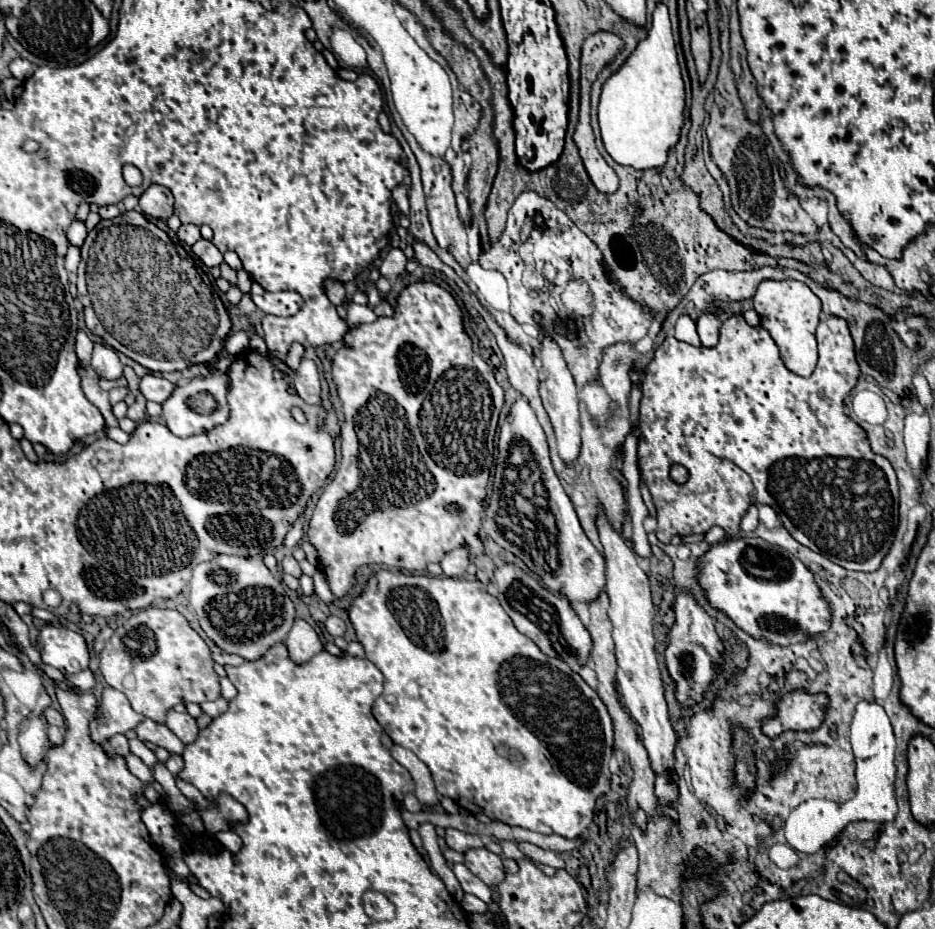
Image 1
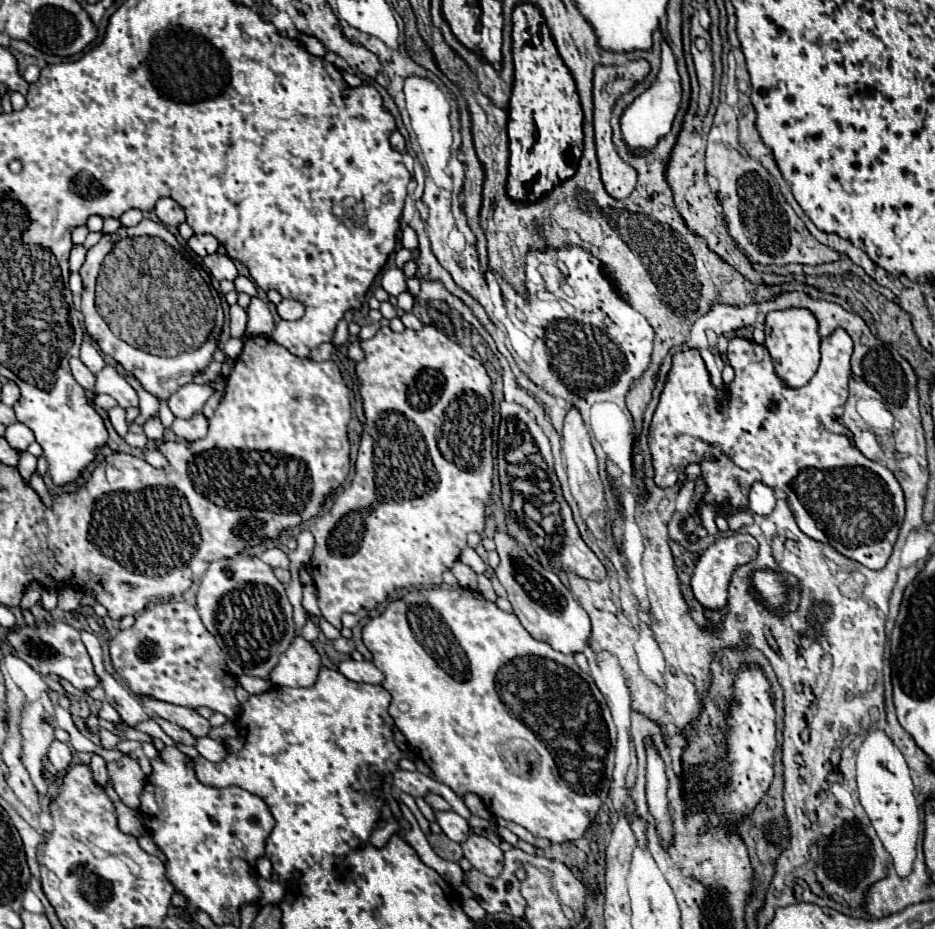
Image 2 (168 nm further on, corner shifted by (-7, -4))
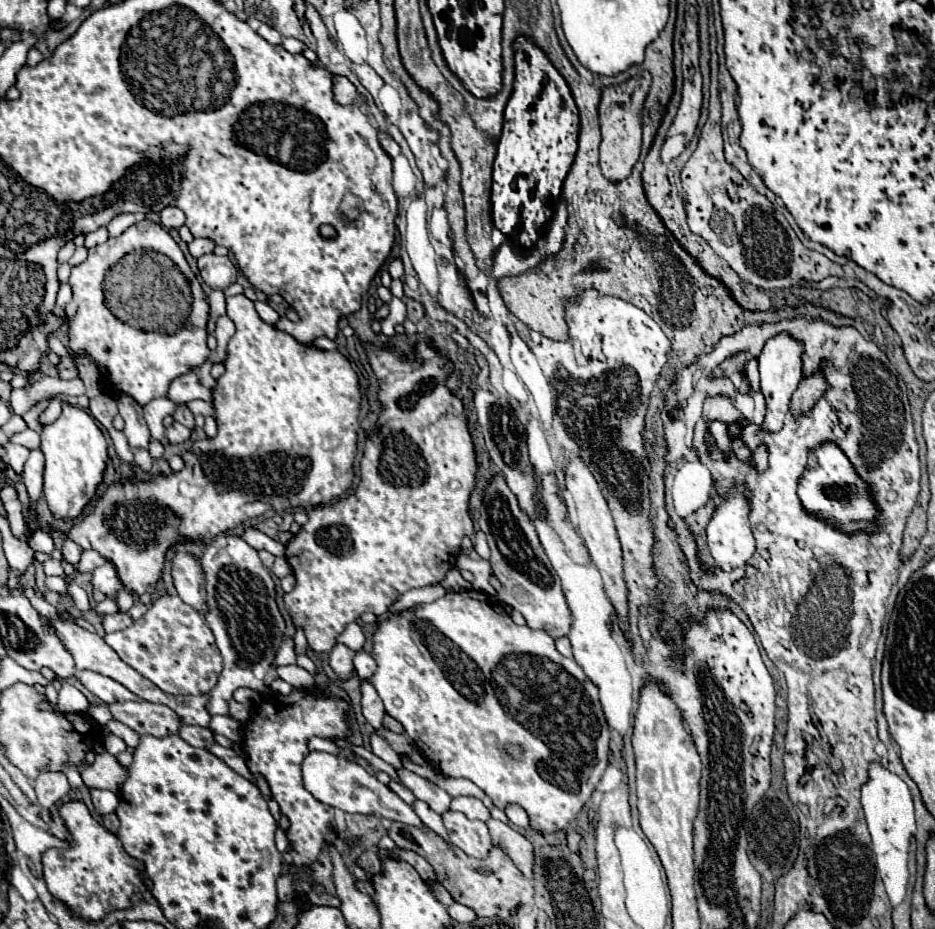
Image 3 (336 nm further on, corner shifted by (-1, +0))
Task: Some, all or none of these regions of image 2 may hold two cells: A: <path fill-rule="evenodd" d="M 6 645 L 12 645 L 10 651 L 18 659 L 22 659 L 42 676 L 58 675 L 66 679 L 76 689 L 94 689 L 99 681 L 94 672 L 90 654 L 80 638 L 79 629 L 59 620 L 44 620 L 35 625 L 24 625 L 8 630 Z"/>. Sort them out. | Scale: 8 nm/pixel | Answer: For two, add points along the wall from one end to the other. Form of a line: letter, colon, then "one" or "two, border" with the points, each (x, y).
A: one

